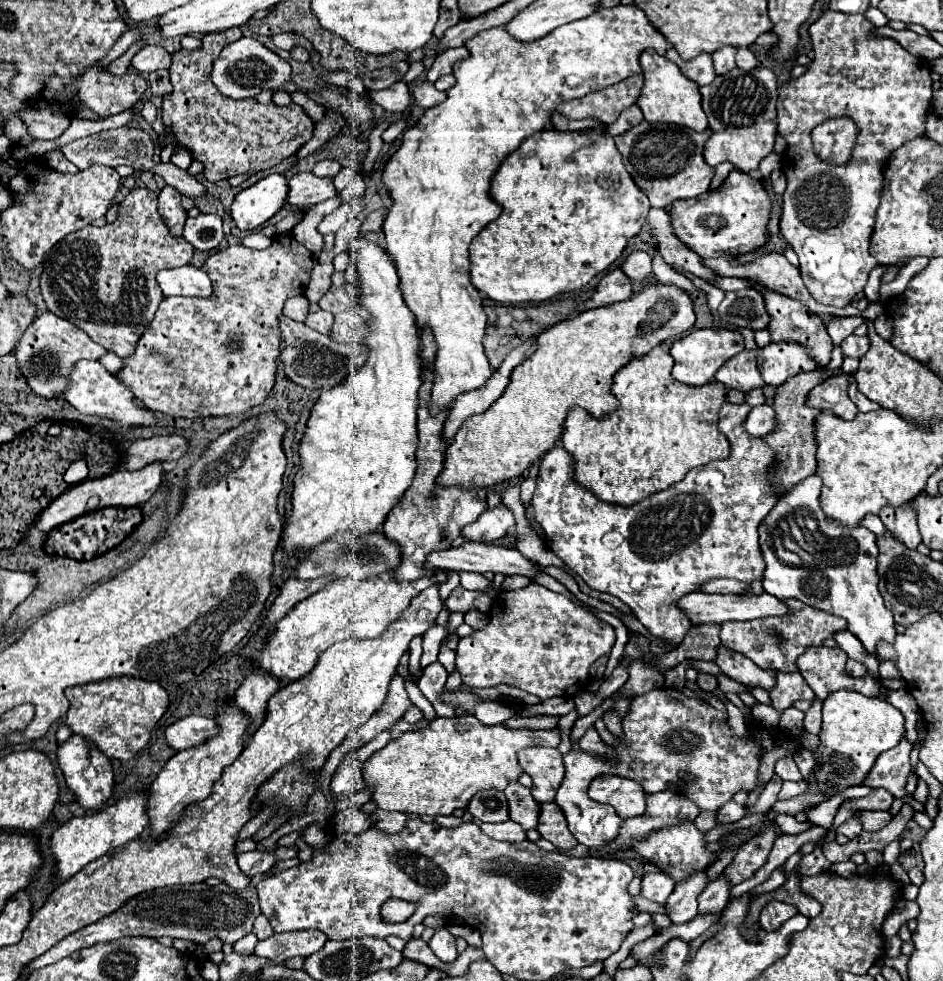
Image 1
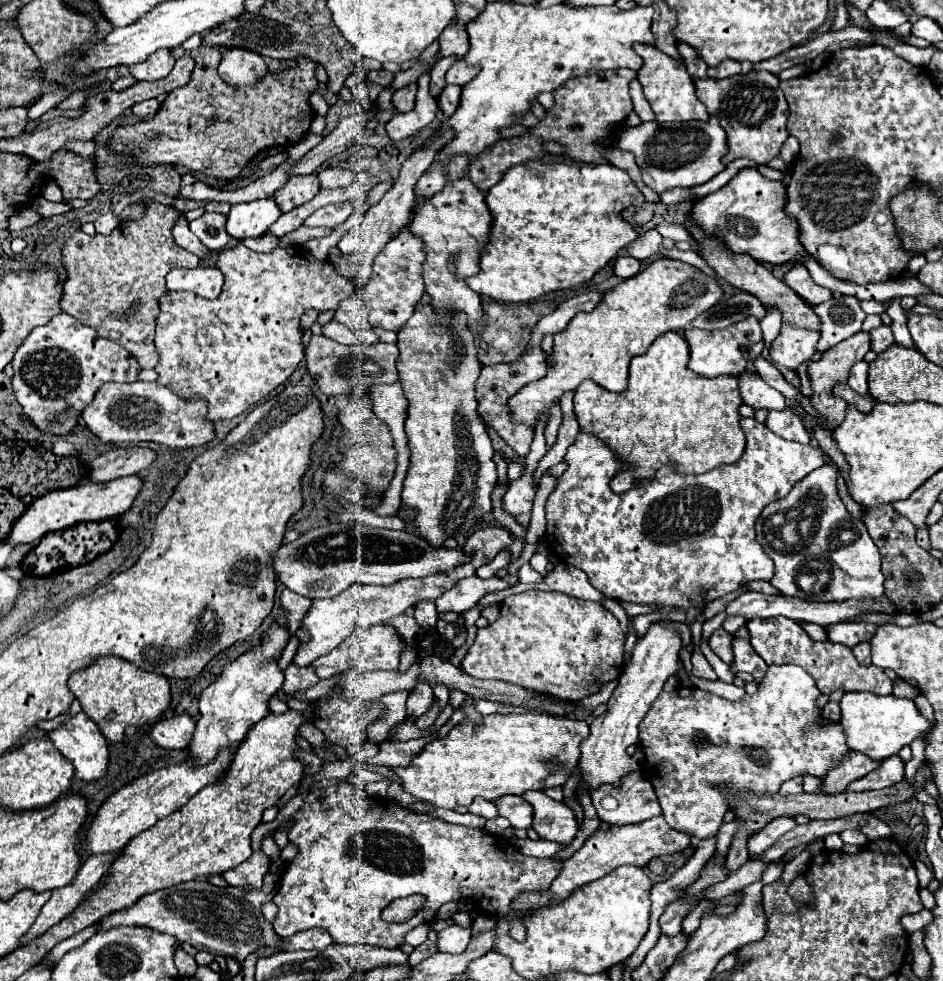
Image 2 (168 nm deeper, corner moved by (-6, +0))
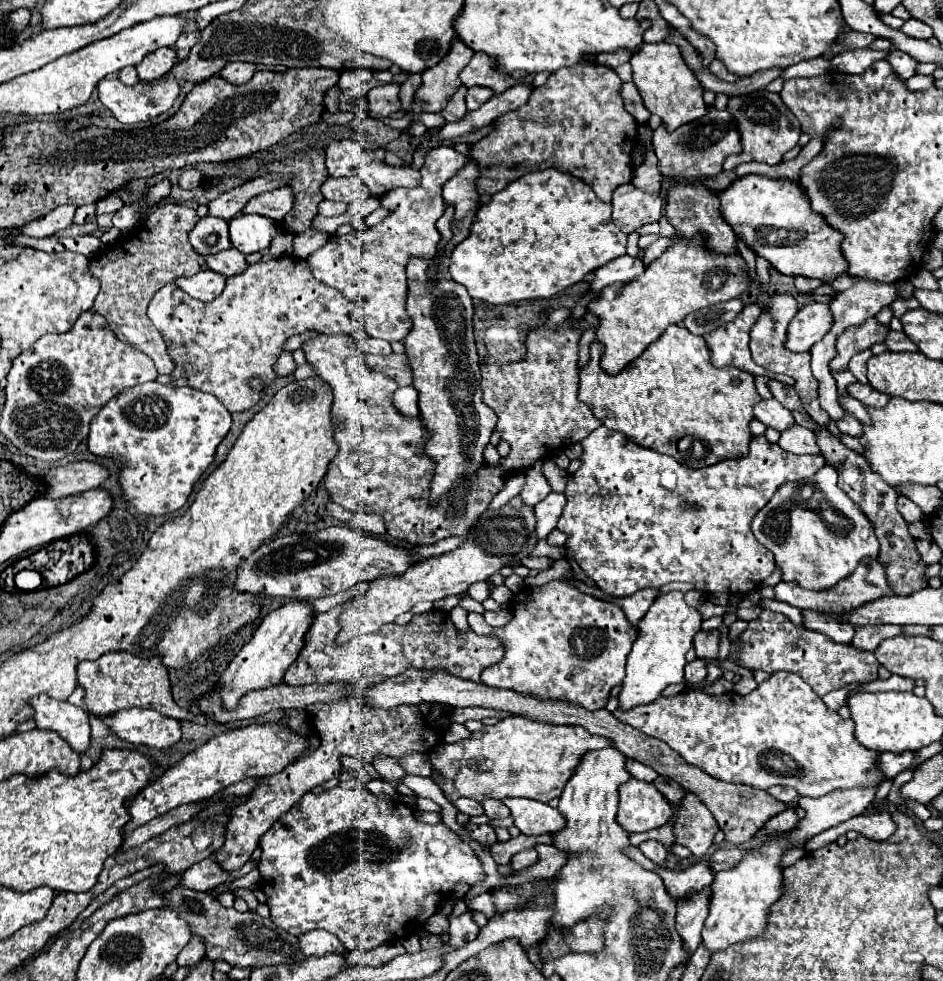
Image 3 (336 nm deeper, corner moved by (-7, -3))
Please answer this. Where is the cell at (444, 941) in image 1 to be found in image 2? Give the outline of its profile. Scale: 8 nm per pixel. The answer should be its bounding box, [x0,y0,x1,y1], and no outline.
[439,925,471,953]

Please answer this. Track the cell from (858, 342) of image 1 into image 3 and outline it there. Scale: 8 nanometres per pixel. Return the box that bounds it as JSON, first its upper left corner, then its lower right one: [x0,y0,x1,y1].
[884,330,918,352]

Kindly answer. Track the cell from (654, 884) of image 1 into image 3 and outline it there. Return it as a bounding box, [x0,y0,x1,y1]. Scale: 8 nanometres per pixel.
[638,840,668,866]

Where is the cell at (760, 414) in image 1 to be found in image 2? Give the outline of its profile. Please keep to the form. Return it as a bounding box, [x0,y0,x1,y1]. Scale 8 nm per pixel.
[767,411,809,443]

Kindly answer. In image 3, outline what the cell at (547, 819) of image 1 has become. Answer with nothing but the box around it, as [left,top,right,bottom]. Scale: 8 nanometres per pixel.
[504,798,566,836]

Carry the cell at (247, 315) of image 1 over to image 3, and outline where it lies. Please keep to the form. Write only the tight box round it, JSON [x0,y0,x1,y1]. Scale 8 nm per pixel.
[148,256,364,414]

